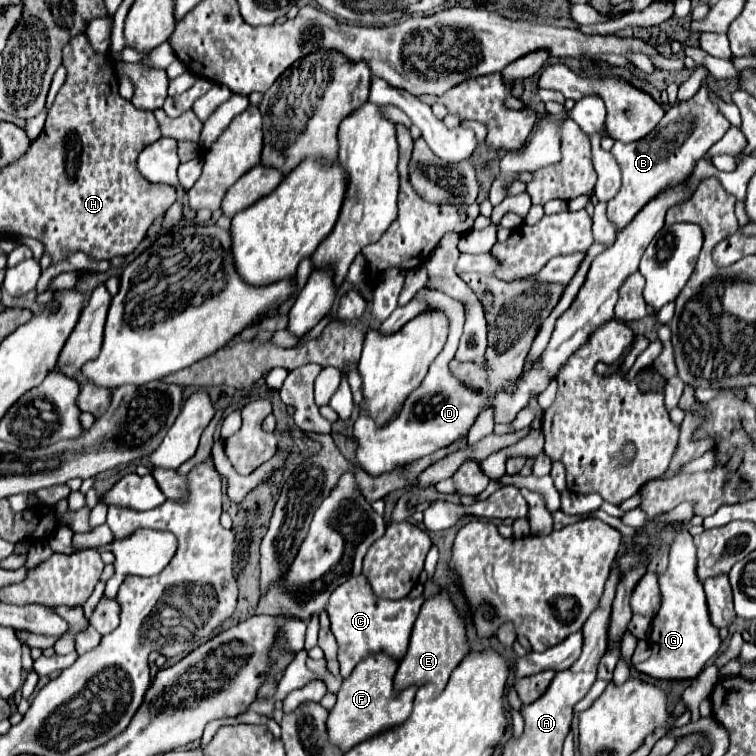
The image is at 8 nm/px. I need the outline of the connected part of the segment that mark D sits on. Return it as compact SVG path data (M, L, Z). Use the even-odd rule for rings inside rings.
M458 326L450 328L444 350L432 362L422 384L414 390L414 394L408 396L406 406L402 406L402 412L388 426L376 428L374 422L370 418L366 418L364 412L360 412L356 460L370 476L380 476L380 474L392 472L398 466L406 466L412 460L432 454L434 450L452 444L460 436L466 436L470 426L478 418L478 414L484 410L484 406L486 406L484 394L478 394L478 392L462 386L448 370L448 362L452 360L452 338L460 336L460 332L462 330Z

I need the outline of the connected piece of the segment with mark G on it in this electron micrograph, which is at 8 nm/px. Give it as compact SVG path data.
M686 530L676 534L676 540L670 548L668 570L658 578L662 604L658 614L654 616L652 630L648 636L648 644L652 656L646 662L640 662L636 670L660 678L660 680L686 680L700 674L704 664L712 660L720 650L720 630L710 622L710 612L706 606L706 592L702 582L698 582L698 572L694 566L698 564L696 548L692 536Z

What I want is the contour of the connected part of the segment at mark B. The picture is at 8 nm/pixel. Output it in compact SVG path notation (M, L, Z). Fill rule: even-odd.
M702 86L690 100L676 102L672 108L668 108L660 124L642 140L630 144L616 142L610 152L616 156L618 166L622 170L622 188L612 200L606 202L608 206L606 214L610 216L610 222L628 224L650 198L686 178L694 162L702 158L710 150L710 146L724 136L728 128L730 122L722 116L718 106L710 102L708 90L706 86ZM674 140L676 140L676 152L674 152Z

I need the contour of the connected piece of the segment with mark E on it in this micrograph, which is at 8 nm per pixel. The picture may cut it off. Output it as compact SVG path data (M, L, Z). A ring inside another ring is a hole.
M438 594L422 604L420 616L414 624L410 646L406 656L400 660L398 672L394 676L394 690L400 692L410 686L432 684L436 694L440 694L452 674L452 670L460 664L460 660L468 654L466 630L462 618L456 614L450 598L446 594Z

